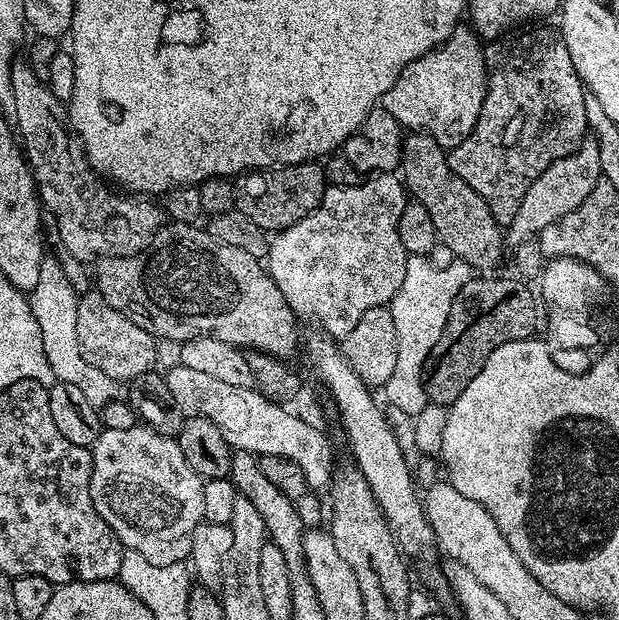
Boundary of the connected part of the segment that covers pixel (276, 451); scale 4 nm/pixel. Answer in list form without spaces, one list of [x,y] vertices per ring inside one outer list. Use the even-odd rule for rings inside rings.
[[[174,364],[164,377],[176,404],[187,415],[199,414],[216,424],[224,440],[234,450],[247,450],[256,456],[271,454],[286,457],[293,464],[298,464],[302,476],[306,478],[311,491],[321,486],[329,487],[335,477],[334,450],[323,431],[304,424],[285,405],[273,402],[256,388],[224,384],[224,380],[215,380],[204,372],[195,372],[192,368]]]

